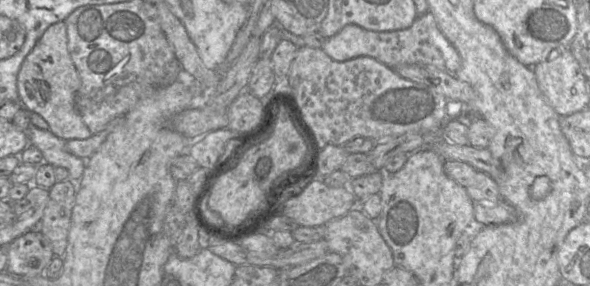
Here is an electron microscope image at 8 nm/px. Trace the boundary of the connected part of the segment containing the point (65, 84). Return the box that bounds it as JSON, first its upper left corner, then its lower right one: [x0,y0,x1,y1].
[17,22,93,140]

